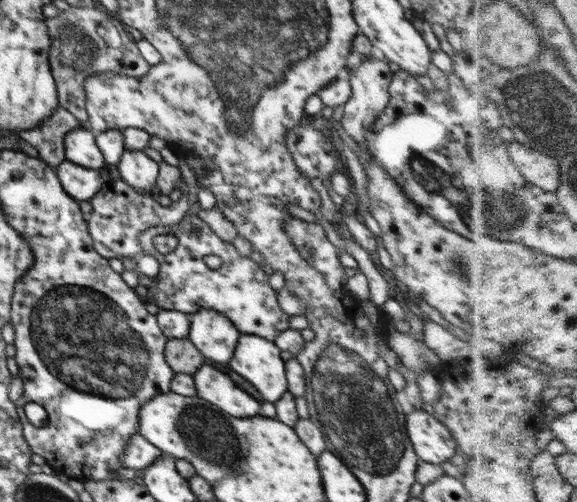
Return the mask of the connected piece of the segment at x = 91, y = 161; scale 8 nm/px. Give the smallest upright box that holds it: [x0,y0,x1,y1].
[64,126,105,170]

